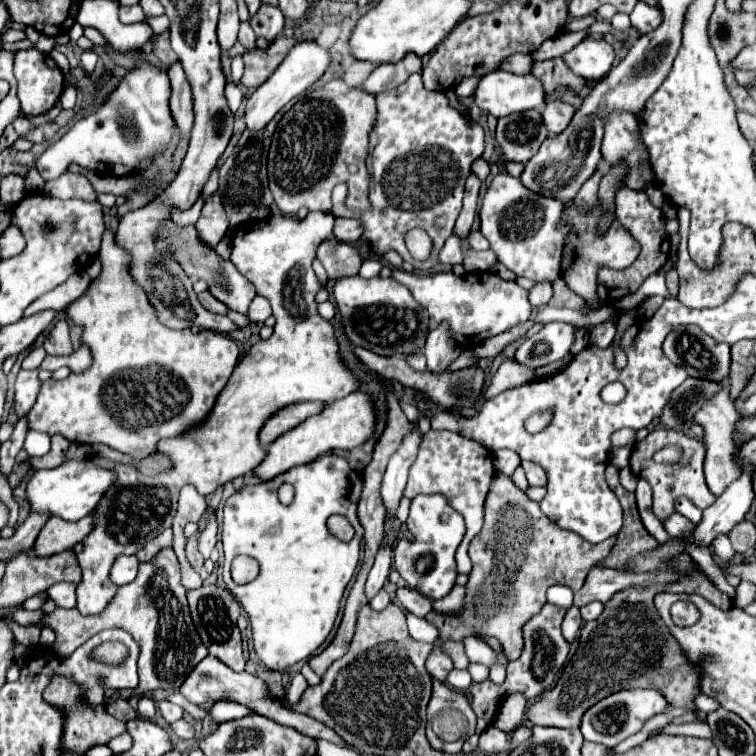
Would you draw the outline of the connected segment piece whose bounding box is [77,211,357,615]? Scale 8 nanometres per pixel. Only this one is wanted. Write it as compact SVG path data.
M311 211L305 219L297 219L293 215L273 213L267 219L261 221L247 221L243 227L239 227L233 235L233 253L231 261L239 269L239 273L255 285L257 295L263 295L273 309L273 317L277 319L275 331L267 341L259 341L251 347L247 357L235 367L229 383L219 393L211 413L205 421L199 425L187 429L179 437L161 439L157 443L157 453L165 455L171 461L171 469L161 471L153 477L141 475L133 465L127 463L115 463L109 459L103 459L99 455L93 457L93 461L117 475L113 485L105 491L97 507L93 509L93 529L91 533L81 541L83 551L77 553L77 561L83 569L83 579L77 585L77 609L83 615L97 615L103 611L103 607L115 597L117 585L109 579L109 571L119 555L133 555L137 553L151 537L157 537L167 527L171 527L173 515L177 511L177 499L183 485L195 485L195 489L201 495L213 493L219 485L225 485L227 481L233 481L235 477L243 477L245 473L253 471L251 467L257 467L261 463L265 451L257 439L257 431L261 429L261 423L281 407L289 403L301 403L301 401L321 401L321 403L333 403L337 399L343 399L345 395L353 393L357 389L357 381L351 375L351 371L341 363L339 359L339 347L333 333L333 327L329 321L321 319L317 313L315 293L321 289L320 283L313 273L313 259L319 243L329 239L333 235L333 215Z

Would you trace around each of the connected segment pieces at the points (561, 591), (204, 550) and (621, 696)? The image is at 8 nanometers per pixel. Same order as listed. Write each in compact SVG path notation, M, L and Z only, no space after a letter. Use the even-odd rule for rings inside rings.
M551 587L547 591L547 601L549 603L555 603L557 607L563 607L563 609L569 609L573 605L573 591L569 587Z
M211 515L209 519L207 519L207 525L205 525L205 529L201 531L201 535L199 535L199 553L207 559L209 557L209 553L215 549L215 545L217 545L217 519L215 519L215 515Z
M625 689L625 691L617 691L617 693L609 695L607 699L601 699L593 707L589 707L585 711L583 719L581 719L579 729L585 737L585 741L601 743L605 747L615 747L623 739L627 739L629 735L637 733L649 717L663 713L665 709L667 709L667 701L665 701L661 691L655 691L655 689Z

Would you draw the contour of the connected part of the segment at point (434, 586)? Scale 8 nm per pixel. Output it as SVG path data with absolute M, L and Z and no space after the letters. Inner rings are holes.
M417 495L411 501L407 531L409 531L409 537L399 539L393 551L395 569L411 589L417 589L419 593L423 593L433 601L441 599L455 585L455 577L457 577L455 551L465 535L465 521L447 503L445 495Z

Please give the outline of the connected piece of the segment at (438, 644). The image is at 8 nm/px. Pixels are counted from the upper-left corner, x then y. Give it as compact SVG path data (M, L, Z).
M435 641L433 651L431 651L429 659L427 659L427 671L429 671L429 675L435 677L435 679L445 681L451 669L453 669L453 661L451 661L451 657L443 651L443 641Z

